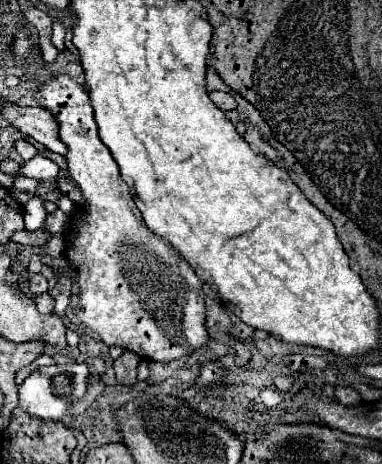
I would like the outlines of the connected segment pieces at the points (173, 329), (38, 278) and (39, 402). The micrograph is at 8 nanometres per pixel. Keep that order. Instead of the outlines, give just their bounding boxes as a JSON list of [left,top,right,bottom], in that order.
[[34,75,228,393],[28,275,48,297],[18,363,88,421]]

